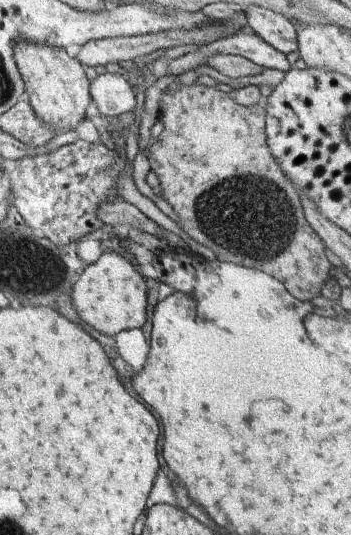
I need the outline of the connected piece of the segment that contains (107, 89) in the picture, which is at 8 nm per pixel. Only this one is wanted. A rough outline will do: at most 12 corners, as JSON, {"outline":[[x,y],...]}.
{"outline":[[121,74],[98,75],[90,94],[99,120],[135,110],[136,94]]}

